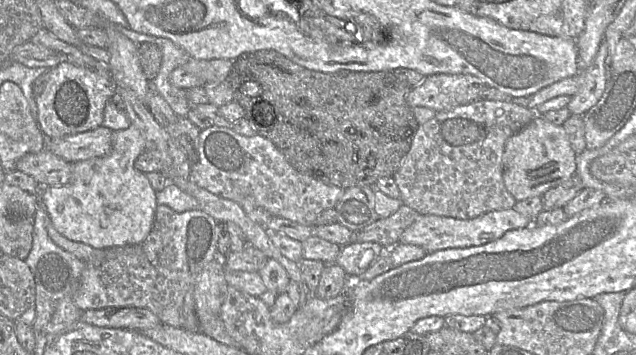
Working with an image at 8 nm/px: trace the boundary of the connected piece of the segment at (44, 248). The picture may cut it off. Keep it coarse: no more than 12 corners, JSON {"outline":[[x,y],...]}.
{"outline":[[38,202],[34,216],[33,245],[25,260],[38,288],[36,266],[45,254],[57,253],[46,228],[49,215]]}

